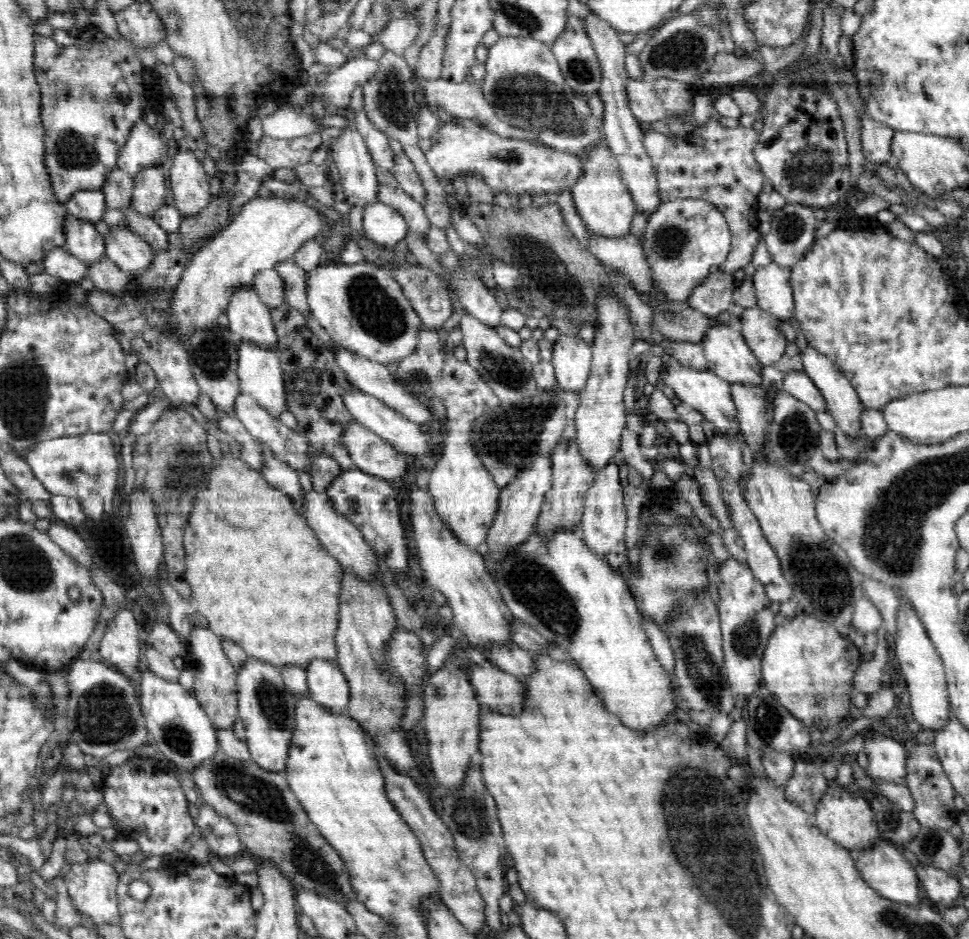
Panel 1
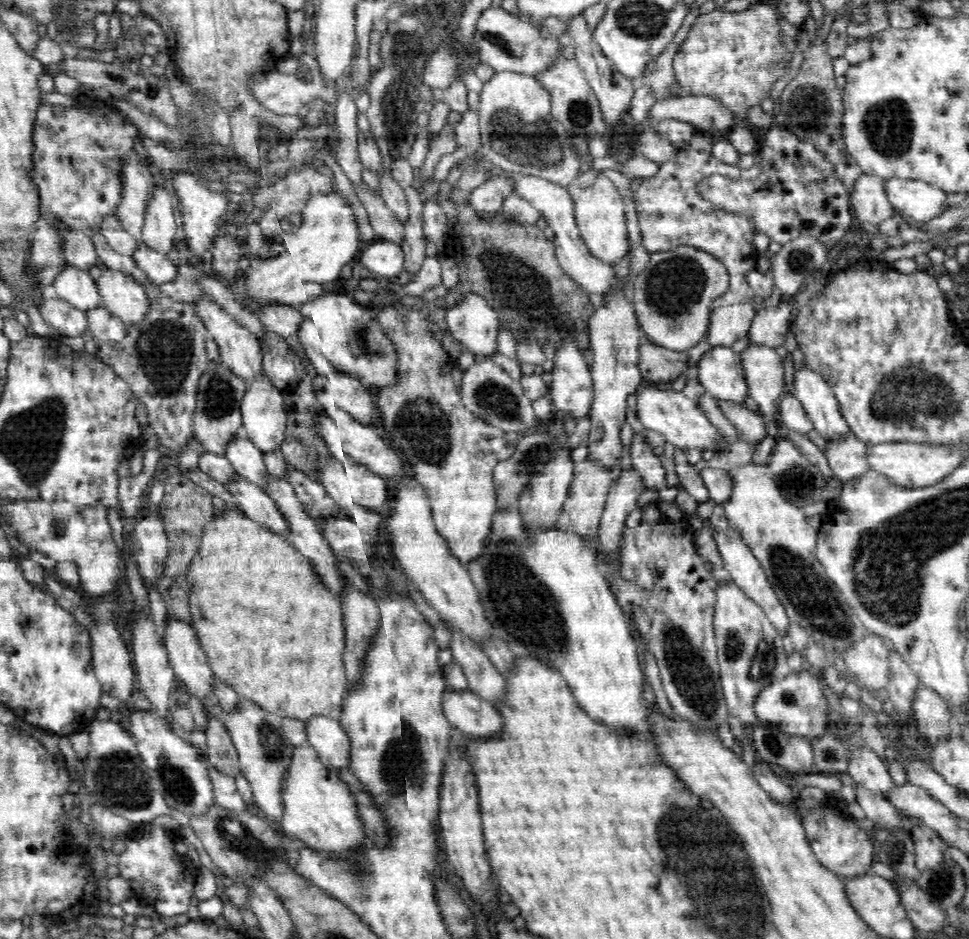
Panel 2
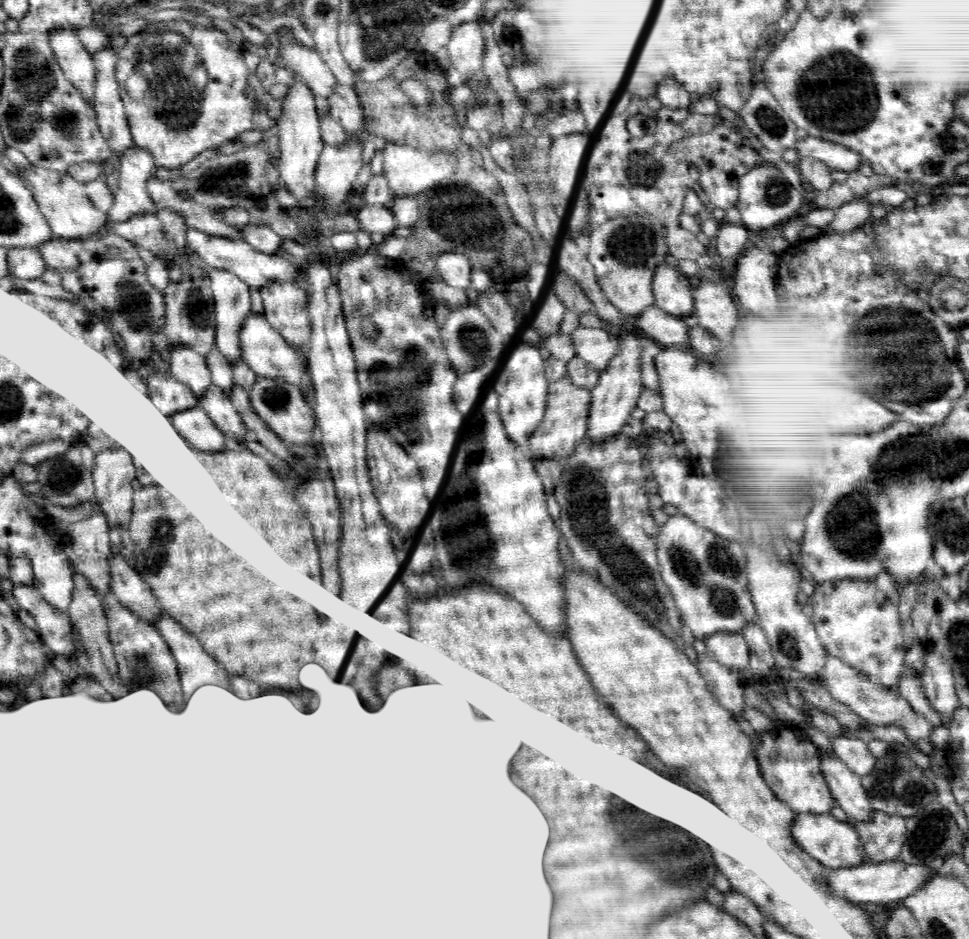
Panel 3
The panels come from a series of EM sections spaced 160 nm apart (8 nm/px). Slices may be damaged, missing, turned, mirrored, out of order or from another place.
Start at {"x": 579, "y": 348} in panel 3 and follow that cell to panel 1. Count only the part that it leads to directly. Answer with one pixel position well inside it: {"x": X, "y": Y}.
{"x": 702, "y": 390}

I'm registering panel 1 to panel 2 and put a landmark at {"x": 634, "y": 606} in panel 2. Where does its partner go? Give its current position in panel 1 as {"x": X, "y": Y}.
{"x": 629, "y": 568}

